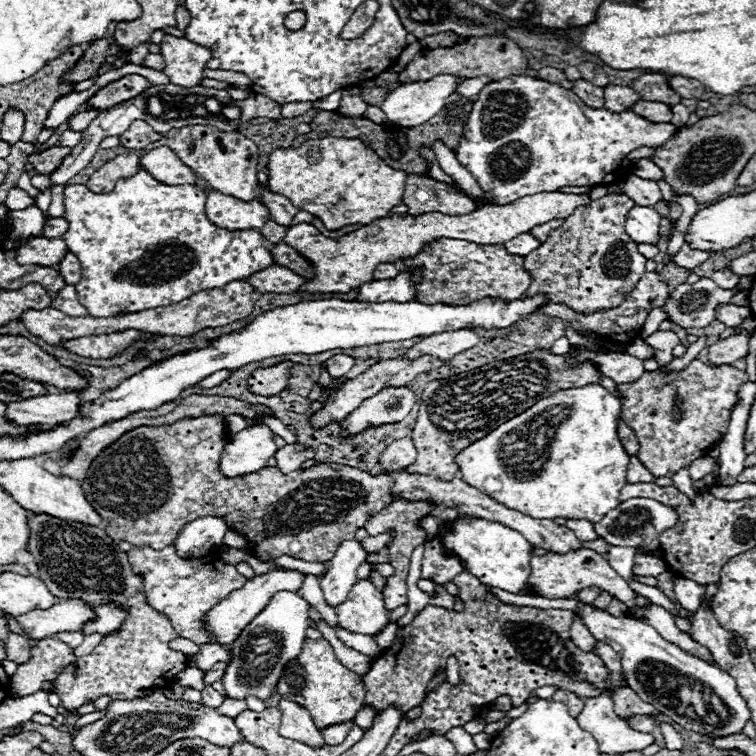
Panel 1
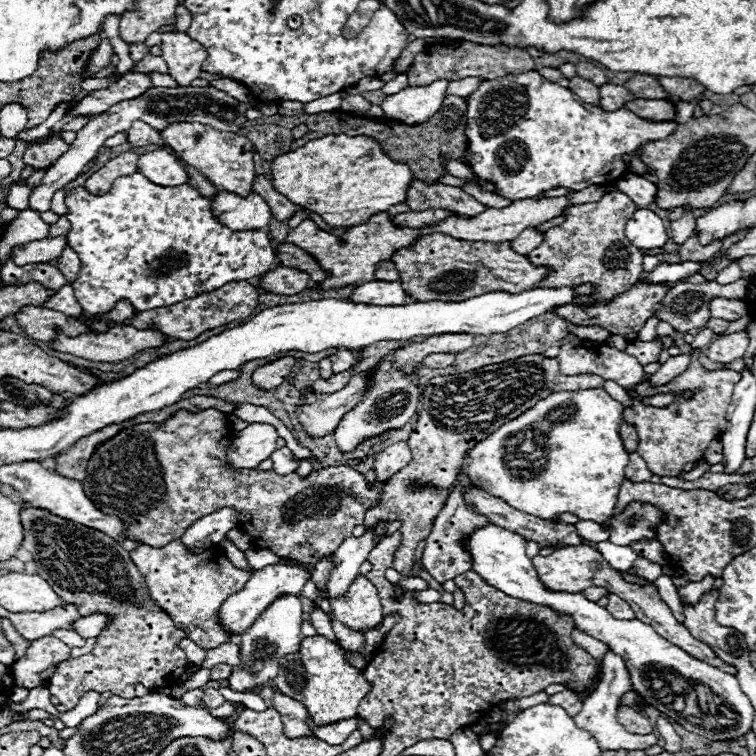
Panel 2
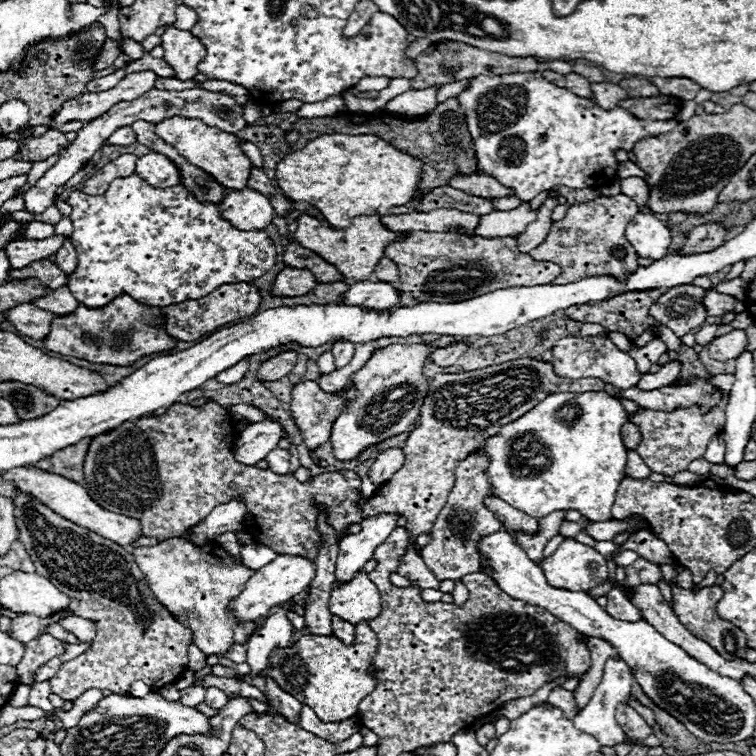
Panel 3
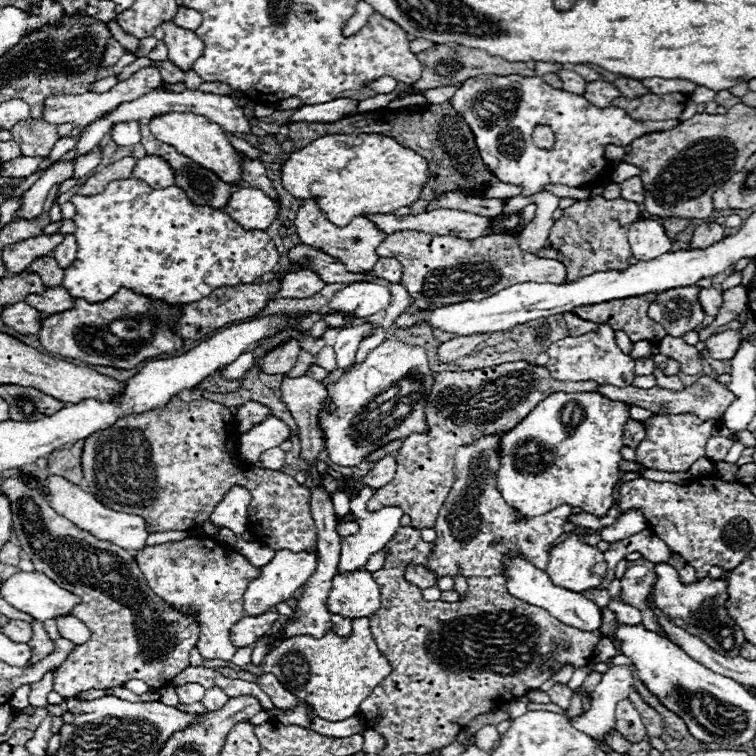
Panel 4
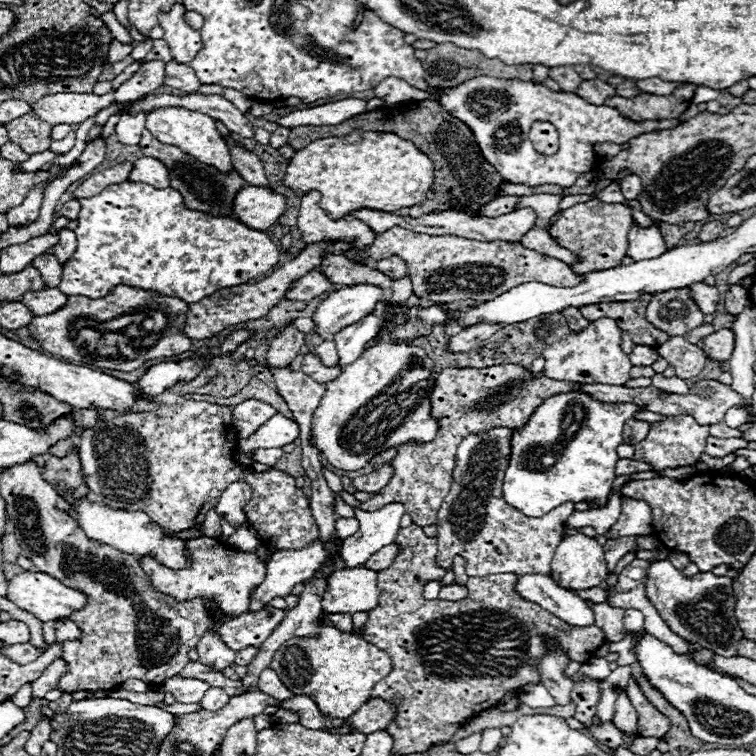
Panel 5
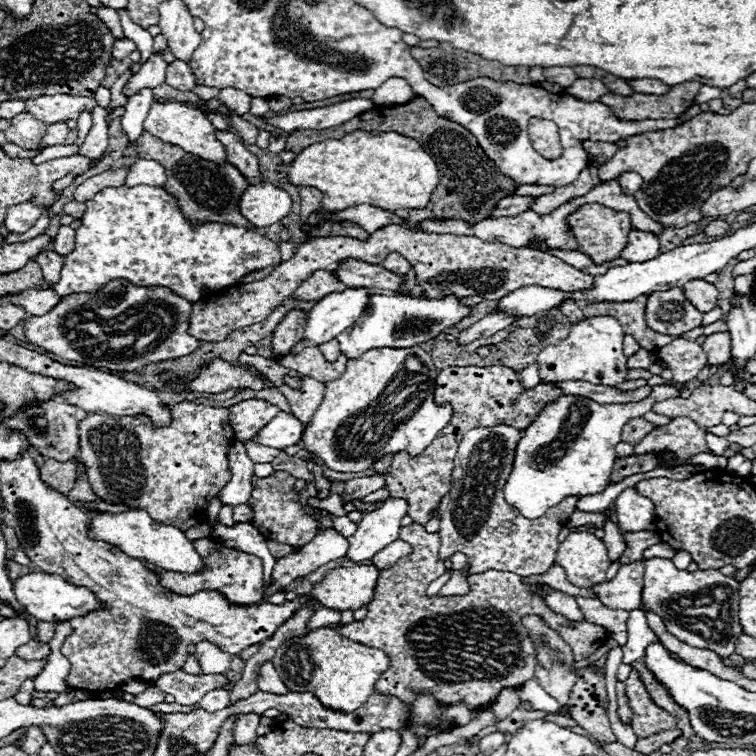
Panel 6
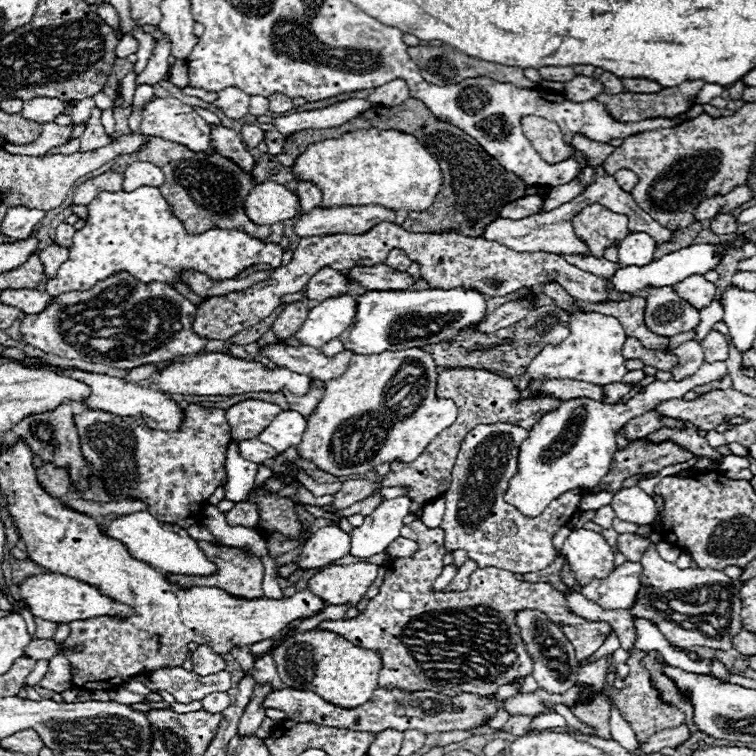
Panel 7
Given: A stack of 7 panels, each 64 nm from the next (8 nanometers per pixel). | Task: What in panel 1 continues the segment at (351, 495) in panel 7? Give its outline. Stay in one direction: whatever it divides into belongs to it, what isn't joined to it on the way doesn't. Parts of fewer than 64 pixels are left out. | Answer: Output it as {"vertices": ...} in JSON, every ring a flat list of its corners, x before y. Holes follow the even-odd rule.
{"vertices":[[410,436,392,442,380,456,382,470,400,470,414,464,414,460,416,460,416,446]]}

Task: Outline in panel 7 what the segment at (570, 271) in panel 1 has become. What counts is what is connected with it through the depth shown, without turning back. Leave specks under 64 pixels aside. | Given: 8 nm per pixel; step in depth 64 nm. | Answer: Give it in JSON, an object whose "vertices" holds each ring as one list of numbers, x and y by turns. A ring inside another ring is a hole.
{"vertices":[[600,204,582,208,574,218,572,226,576,236,588,244,588,250,596,258,604,258,604,250,612,244,620,244,628,236,628,216,616,214]]}

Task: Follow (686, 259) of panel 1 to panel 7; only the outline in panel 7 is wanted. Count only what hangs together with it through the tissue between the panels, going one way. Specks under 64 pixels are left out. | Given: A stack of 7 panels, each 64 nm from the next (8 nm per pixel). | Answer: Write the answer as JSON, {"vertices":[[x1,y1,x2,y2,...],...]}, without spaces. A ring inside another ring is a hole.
{"vertices":[[718,214,712,224,710,224,710,230,714,234,732,234,736,232,736,220,732,214]]}

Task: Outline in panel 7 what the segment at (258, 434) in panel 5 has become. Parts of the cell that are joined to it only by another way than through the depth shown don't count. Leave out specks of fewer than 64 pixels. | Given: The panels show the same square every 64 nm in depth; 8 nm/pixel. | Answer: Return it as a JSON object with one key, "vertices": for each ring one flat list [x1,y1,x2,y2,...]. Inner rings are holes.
{"vertices":[[284,410,280,412,280,416,272,420,268,428,264,428,264,432,260,432,258,440,272,446,278,454,282,454,286,448,294,448,300,444,306,424,308,424,306,418,300,416,298,412]]}

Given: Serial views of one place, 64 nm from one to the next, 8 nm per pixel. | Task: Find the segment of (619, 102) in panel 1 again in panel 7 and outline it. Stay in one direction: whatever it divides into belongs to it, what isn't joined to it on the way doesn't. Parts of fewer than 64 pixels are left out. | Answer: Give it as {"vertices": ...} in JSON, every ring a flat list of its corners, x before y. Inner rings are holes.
{"vertices":[[576,76,574,80,564,84,564,98,574,100,574,102,586,102,594,100,598,94,604,92,604,86,596,78,586,78,586,76]]}

